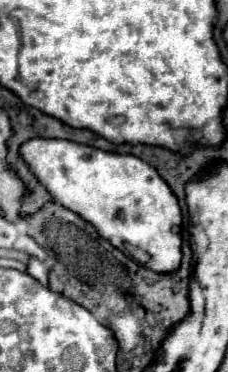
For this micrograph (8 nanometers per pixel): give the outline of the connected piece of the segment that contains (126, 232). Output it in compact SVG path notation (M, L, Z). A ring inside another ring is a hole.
M30 139L20 147L20 153L30 165L32 173L38 177L38 181L50 191L54 201L92 223L96 231L114 247L118 247L120 251L128 251L128 245L142 249L148 255L148 261L140 265L156 273L178 271L182 263L182 209L176 195L172 193L168 183L156 173L154 167L134 155L106 153L64 139Z

